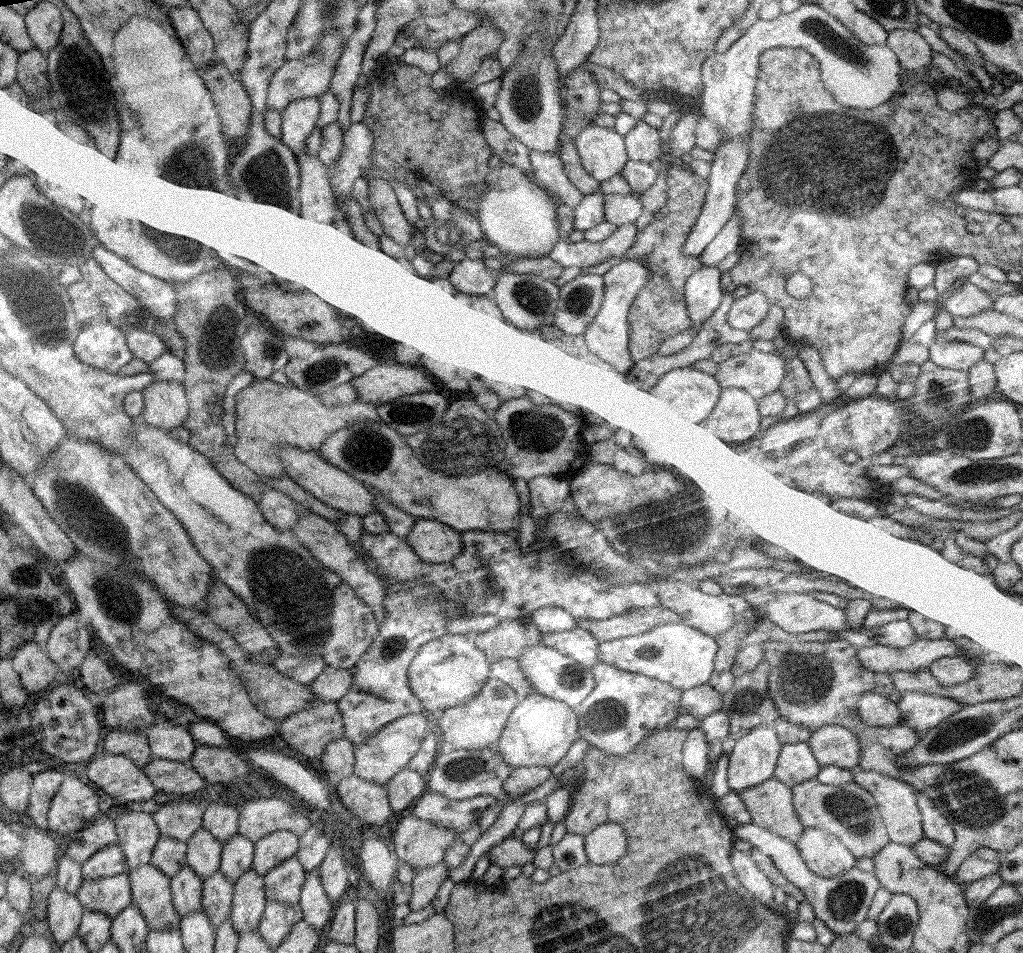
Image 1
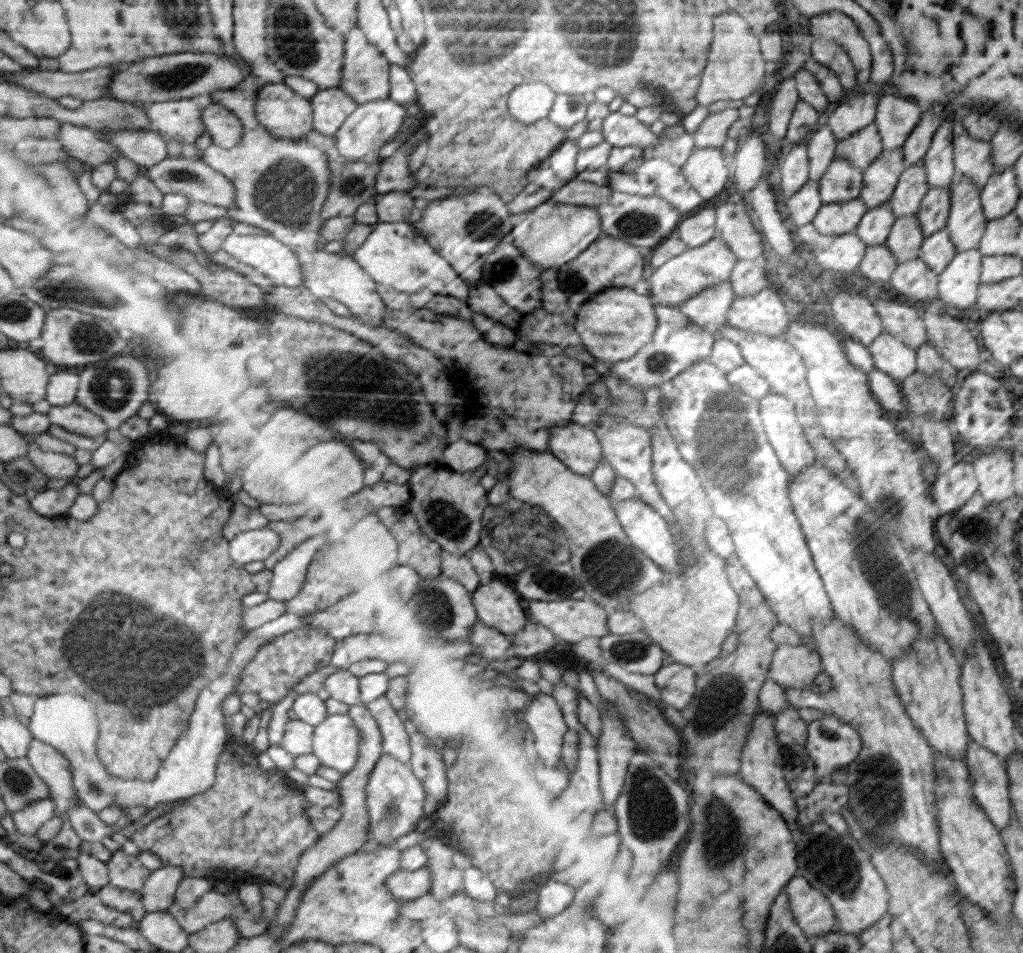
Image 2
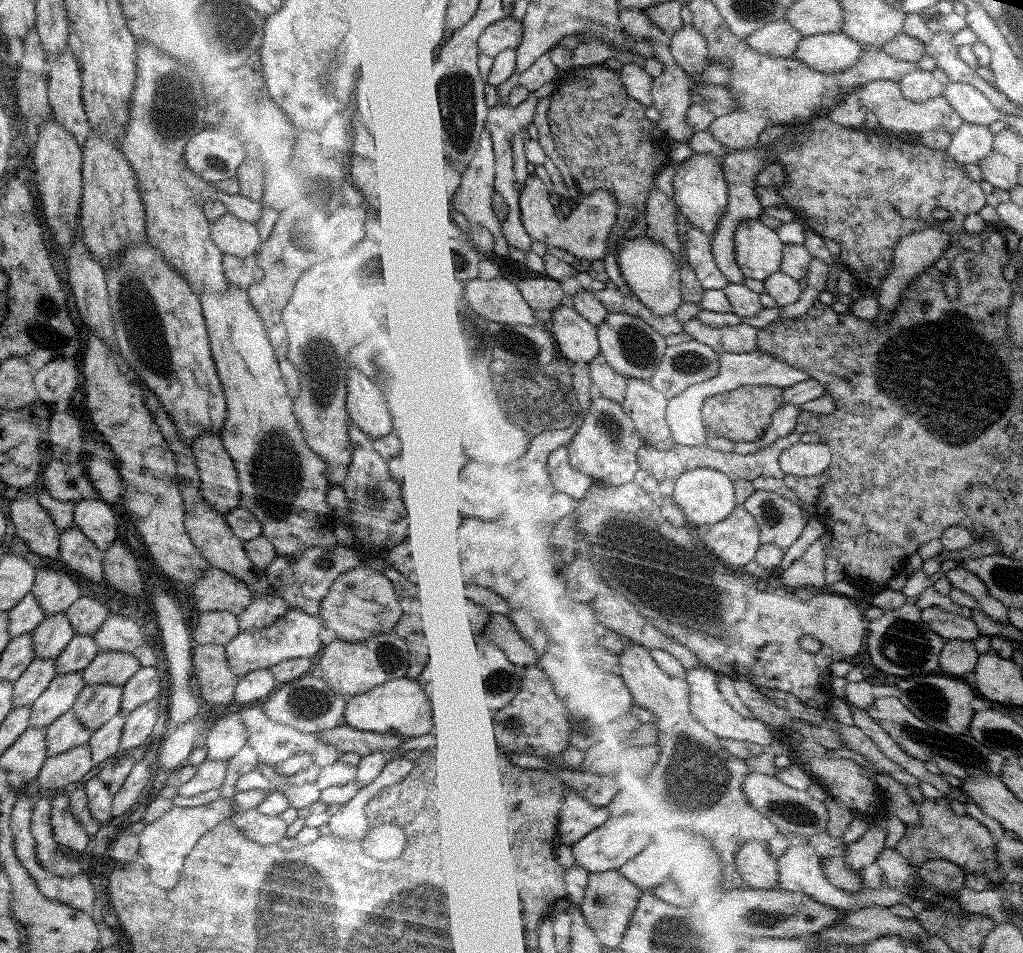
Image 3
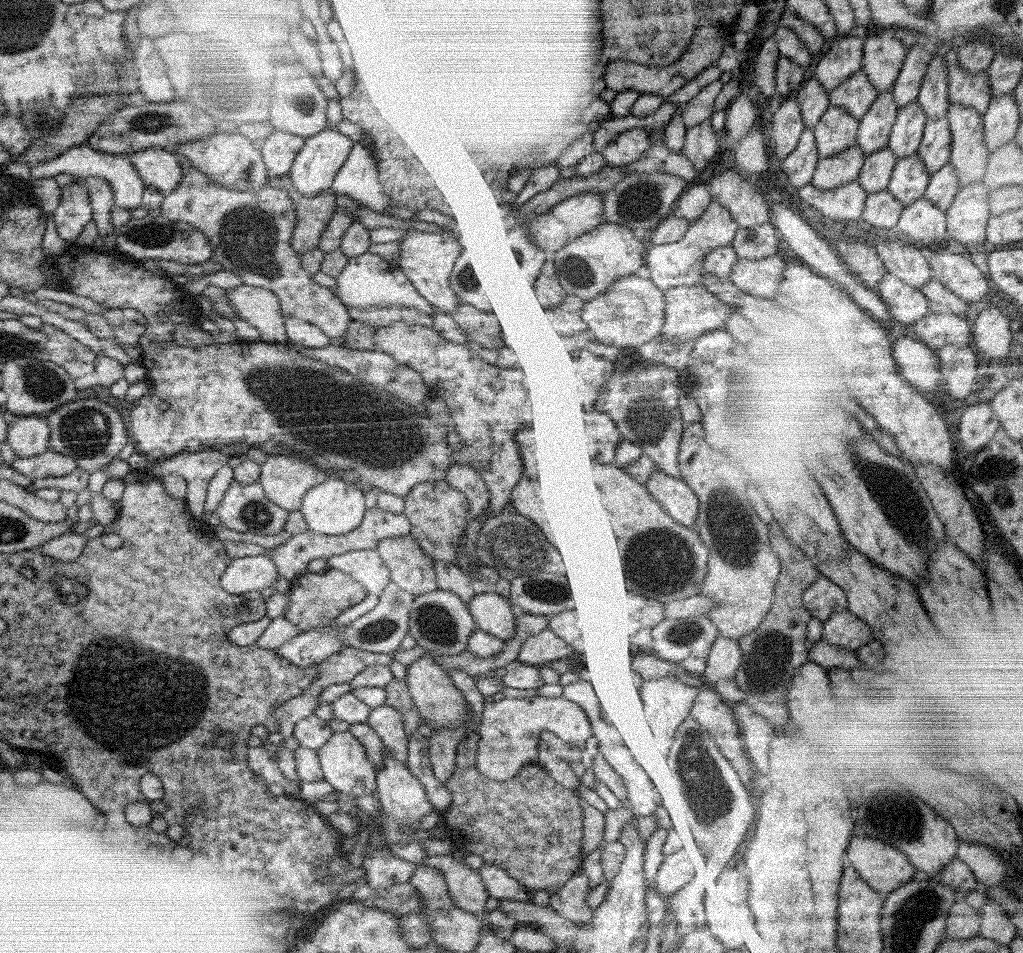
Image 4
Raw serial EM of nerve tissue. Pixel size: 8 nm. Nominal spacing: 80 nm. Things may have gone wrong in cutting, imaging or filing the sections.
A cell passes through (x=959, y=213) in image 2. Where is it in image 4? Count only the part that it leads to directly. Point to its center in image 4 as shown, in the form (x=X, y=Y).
(x=968, y=156)

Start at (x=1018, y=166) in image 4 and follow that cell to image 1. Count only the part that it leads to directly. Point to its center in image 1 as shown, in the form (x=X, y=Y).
(x=110, y=893)

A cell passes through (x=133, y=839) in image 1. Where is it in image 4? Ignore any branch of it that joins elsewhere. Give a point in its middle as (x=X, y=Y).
(x=969, y=215)

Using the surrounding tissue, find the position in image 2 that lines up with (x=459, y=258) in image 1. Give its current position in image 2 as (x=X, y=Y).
(x=499, y=671)

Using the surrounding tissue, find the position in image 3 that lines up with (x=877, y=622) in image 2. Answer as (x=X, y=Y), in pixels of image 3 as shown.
(x=152, y=262)

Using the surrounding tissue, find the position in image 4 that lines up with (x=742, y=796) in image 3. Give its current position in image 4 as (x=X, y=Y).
(x=199, y=233)

